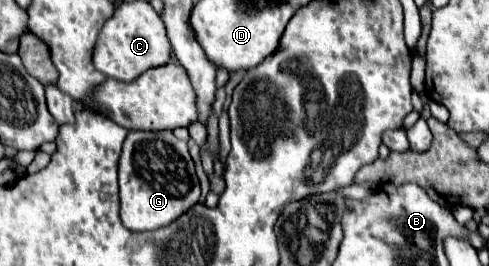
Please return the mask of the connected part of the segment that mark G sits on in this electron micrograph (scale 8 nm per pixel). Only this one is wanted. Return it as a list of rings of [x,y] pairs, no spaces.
[[[172,130],[130,132],[124,140],[118,162],[120,184],[120,218],[132,232],[158,230],[180,218],[200,200],[200,182],[186,142],[178,140]]]

